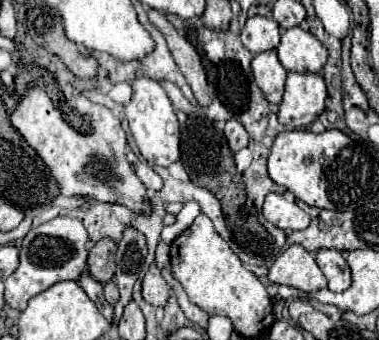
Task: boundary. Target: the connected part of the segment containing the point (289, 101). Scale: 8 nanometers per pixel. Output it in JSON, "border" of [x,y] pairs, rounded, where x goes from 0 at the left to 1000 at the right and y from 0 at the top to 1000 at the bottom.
{"border":[[[763,215],[747,297],[736,303],[736,362],[789,379],[826,362],[858,326],[863,256],[842,215]]]}

